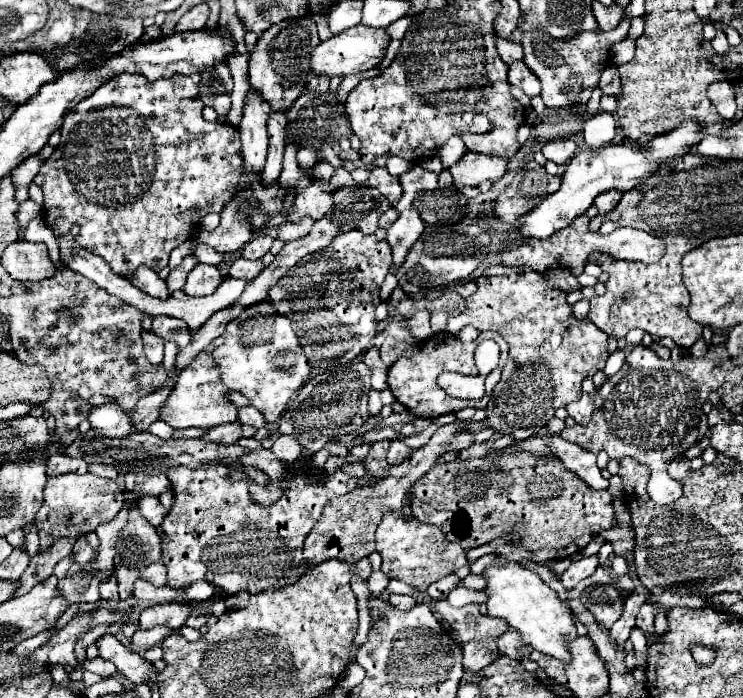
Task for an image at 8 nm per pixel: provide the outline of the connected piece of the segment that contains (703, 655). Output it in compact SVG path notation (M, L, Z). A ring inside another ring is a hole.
M692 647L692 657L696 663L704 665L704 663L710 663L714 659L714 651L706 649L706 647Z

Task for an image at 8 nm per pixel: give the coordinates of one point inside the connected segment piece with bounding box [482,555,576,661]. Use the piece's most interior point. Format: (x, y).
(515, 593)

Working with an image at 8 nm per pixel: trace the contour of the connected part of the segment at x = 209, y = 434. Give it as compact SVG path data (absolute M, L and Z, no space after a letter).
M228 423L228 425L216 425L216 429L208 429L200 439L214 441L220 445L232 445L240 439L240 423Z

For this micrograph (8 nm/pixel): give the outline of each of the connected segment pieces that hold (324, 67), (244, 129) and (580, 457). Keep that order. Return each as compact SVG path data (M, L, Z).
M354 25L328 41L320 43L312 51L312 71L324 73L324 75L350 75L350 73L360 73L372 67L378 67L386 55L386 47L390 43L390 35L386 29L366 29L366 25Z
M250 89L244 103L244 117L242 123L238 125L246 173L260 173L264 169L268 149L268 135L266 135L268 113L270 113L268 103L256 91Z
M554 435L552 439L534 437L534 439L526 439L526 441L516 441L514 445L506 447L502 451L516 451L516 449L532 451L532 455L552 453L566 465L566 469L576 473L588 487L608 489L608 481L600 475L600 469L596 467L596 455L578 445L564 441L560 435Z

